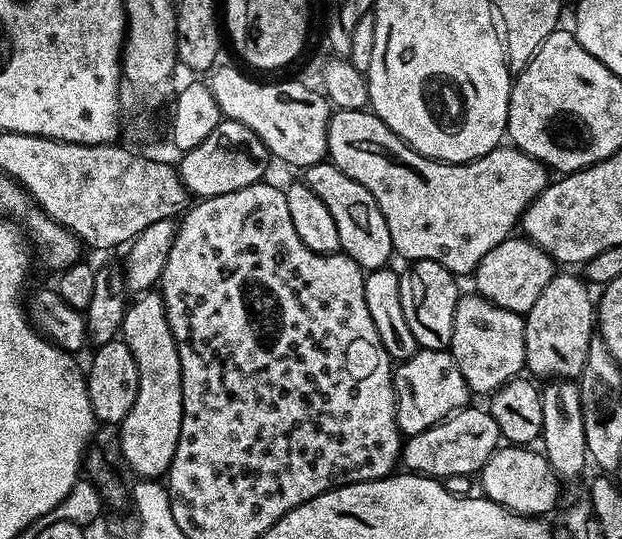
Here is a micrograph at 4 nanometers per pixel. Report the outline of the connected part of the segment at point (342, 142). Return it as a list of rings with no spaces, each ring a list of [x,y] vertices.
[[[366,108],[360,110],[335,109],[331,113],[326,152],[329,161],[333,162],[336,168],[340,168],[340,172],[344,172],[344,176],[352,176],[352,180],[356,180],[356,184],[364,184],[364,188],[368,188],[368,192],[372,192],[372,200],[376,200],[380,212],[384,212],[384,224],[388,224],[388,232],[392,236],[392,244],[394,245],[394,254],[397,257],[400,256],[406,258],[405,260],[416,262],[432,260],[436,264],[448,268],[451,274],[455,276],[461,276],[461,274],[473,275],[474,271],[478,269],[480,260],[484,260],[484,256],[488,256],[488,252],[492,252],[492,248],[496,248],[496,244],[500,244],[505,238],[511,237],[515,233],[516,227],[522,221],[523,214],[526,213],[526,209],[541,196],[548,185],[546,167],[513,144],[497,146],[492,152],[488,152],[471,162],[437,162],[435,158],[425,158],[418,150],[412,149],[399,134],[392,132],[392,128],[388,128],[388,124],[384,124],[384,120],[380,120],[377,114]]]

